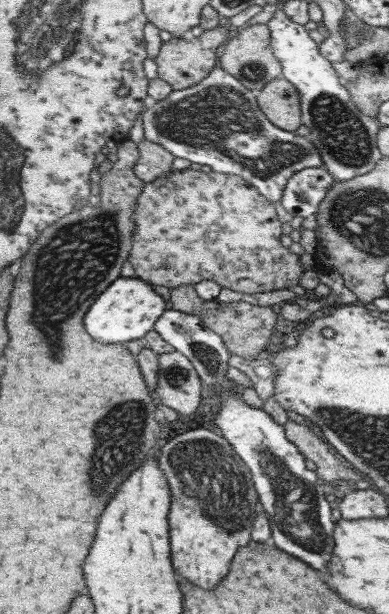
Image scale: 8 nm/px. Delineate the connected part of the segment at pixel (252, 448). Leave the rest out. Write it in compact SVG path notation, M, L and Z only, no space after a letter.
M174 309L164 312L155 329L176 350L192 361L202 383L221 402L222 406L212 419L212 425L221 431L222 436L228 438L228 442L234 446L240 457L250 465L262 507L274 521L272 533L276 537L276 545L304 559L316 569L324 569L326 573L330 573L328 563L334 557L336 549L336 522L332 521L330 490L324 485L316 484L316 471L306 469L308 459L287 436L286 425L273 421L264 409L249 407L244 403L241 388L226 377L231 351L223 337L208 328L203 323L203 318Z

